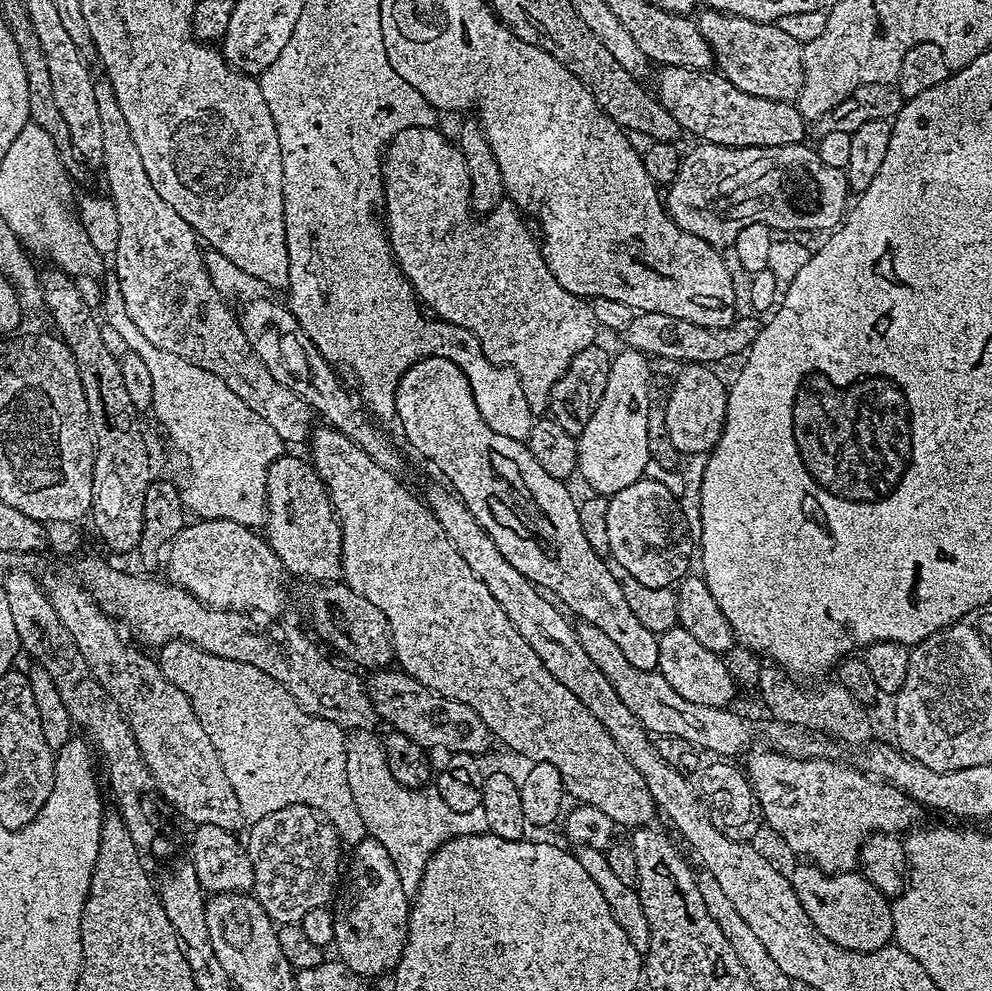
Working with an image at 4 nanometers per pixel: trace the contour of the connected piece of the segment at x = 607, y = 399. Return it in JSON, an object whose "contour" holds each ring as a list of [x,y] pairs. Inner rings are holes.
{"contour":[[[625,347],[622,352],[611,357],[610,374],[606,378],[606,390],[602,390],[602,402],[598,410],[586,422],[586,430],[576,441],[578,450],[578,476],[589,484],[597,496],[613,496],[626,486],[645,479],[648,459],[648,407],[649,388],[654,383],[654,373],[649,357],[643,352]]]}

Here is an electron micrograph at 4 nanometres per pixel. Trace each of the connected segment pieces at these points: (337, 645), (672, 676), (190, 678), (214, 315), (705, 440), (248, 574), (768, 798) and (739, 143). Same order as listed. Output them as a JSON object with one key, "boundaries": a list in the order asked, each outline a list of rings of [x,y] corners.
{"boundaries":[[[[320,582],[308,596],[308,616],[321,641],[325,640],[336,652],[341,652],[349,665],[357,669],[384,670],[393,663],[392,635],[388,633],[386,614],[378,610],[362,594],[343,582]]],[[[679,624],[668,631],[659,633],[657,671],[660,671],[666,682],[682,695],[698,705],[727,707],[734,696],[736,681],[724,664],[724,661],[715,652],[699,645],[697,641]]],[[[173,640],[172,643],[163,645],[159,652],[158,663],[164,671],[164,677],[192,699],[198,722],[202,722],[202,730],[206,730],[214,750],[218,750],[222,770],[226,770],[226,778],[230,778],[238,806],[249,825],[266,818],[266,814],[274,814],[274,810],[305,804],[316,809],[336,827],[341,841],[348,843],[349,840],[349,845],[355,846],[365,839],[362,814],[358,814],[358,806],[354,806],[354,794],[350,794],[350,782],[346,778],[348,746],[345,729],[302,711],[297,706],[296,699],[281,684],[270,678],[270,674],[262,674],[262,670],[254,666],[218,658],[183,640]]],[[[106,78],[93,79],[94,102],[98,105],[102,125],[102,167],[104,176],[108,179],[107,195],[112,201],[118,214],[118,242],[114,246],[116,252],[116,267],[114,273],[118,278],[121,292],[134,303],[131,305],[130,319],[138,329],[142,330],[143,337],[162,351],[178,354],[183,362],[198,366],[226,382],[233,397],[241,400],[249,408],[251,415],[257,420],[266,422],[268,431],[278,434],[285,445],[300,444],[309,439],[314,431],[314,413],[311,406],[294,390],[286,390],[266,366],[262,366],[262,358],[254,354],[250,342],[246,342],[246,334],[242,334],[240,321],[235,311],[231,312],[229,301],[221,303],[216,292],[208,282],[201,268],[200,257],[196,254],[196,246],[200,242],[196,231],[174,210],[174,206],[166,206],[154,190],[146,169],[142,167],[142,157],[138,154],[138,146],[134,146],[134,138],[130,135],[130,125],[122,115],[122,106],[118,106],[118,98],[114,94],[114,86]]],[[[685,363],[671,381],[668,405],[664,411],[666,414],[666,430],[670,434],[670,442],[674,442],[676,449],[685,457],[700,455],[700,457],[703,457],[711,452],[724,429],[727,405],[728,388],[718,382],[717,375],[714,374],[709,365],[707,363]]],[[[203,518],[185,523],[184,529],[168,545],[167,556],[167,579],[177,588],[185,588],[210,608],[276,616],[288,604],[288,592],[284,589],[286,573],[282,562],[268,545],[267,539],[261,533],[259,536],[248,524]]],[[[779,750],[767,751],[768,752],[754,753],[753,756],[749,758],[748,764],[746,763],[746,775],[748,781],[752,784],[752,791],[758,805],[759,815],[762,817],[763,823],[767,825],[767,827],[769,824],[769,826],[784,839],[784,844],[790,851],[797,852],[800,858],[815,864],[816,867],[823,870],[823,872],[834,873],[853,871],[860,863],[860,848],[869,835],[874,832],[886,832],[891,834],[907,833],[909,829],[913,827],[911,824],[919,818],[920,812],[922,813],[921,805],[917,804],[912,797],[907,796],[902,790],[898,790],[892,784],[886,784],[882,780],[869,776],[867,772],[861,770],[859,767],[856,767],[857,769],[847,768],[844,764],[835,764],[832,758],[801,758],[799,756],[789,756],[787,752],[781,752]]],[[[661,67],[656,76],[654,95],[680,123],[685,133],[693,132],[700,142],[727,148],[773,148],[798,144],[805,139],[806,121],[795,103],[758,98],[738,90],[716,70]]]]}

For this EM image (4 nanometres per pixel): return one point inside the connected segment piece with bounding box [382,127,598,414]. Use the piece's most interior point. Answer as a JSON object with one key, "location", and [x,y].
{"location":[490,276]}

